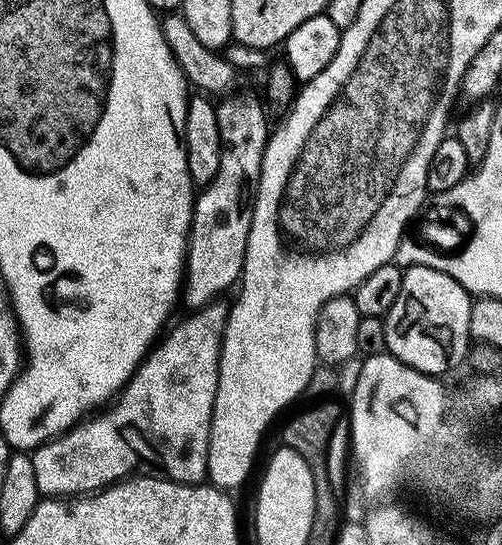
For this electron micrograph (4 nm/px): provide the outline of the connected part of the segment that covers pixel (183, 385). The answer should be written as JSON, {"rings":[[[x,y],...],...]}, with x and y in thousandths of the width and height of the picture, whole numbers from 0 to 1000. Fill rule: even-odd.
{"rings":[[[424,556],[375,578],[382,582],[371,583],[343,613],[337,609],[295,650],[253,717],[239,723],[229,741],[177,763],[139,793],[110,802],[62,833],[76,894],[90,914],[157,916],[189,908],[261,877],[285,846],[303,846],[305,857],[321,861],[333,881],[353,883],[357,890],[394,890],[412,877],[414,822],[422,811],[422,771],[454,569],[452,558]]]}

